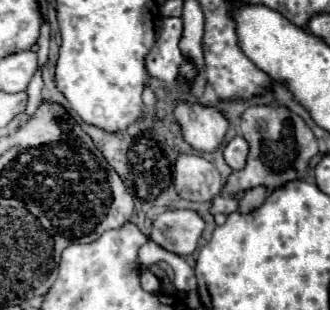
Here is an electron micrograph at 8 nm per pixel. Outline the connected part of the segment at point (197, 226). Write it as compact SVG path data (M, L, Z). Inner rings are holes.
M167 210L151 226L151 240L169 252L189 256L195 252L205 222L195 210Z

